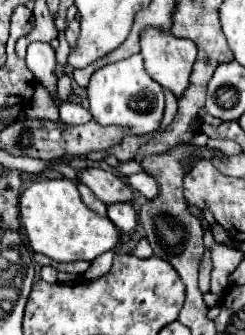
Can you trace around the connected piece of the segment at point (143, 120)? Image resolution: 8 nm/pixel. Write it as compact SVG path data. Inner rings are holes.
M134 54L134 56L130 56L130 58L124 58L124 60L118 60L118 62L112 62L112 64L106 64L106 66L102 66L102 68L100 68L100 70L96 70L96 72L94 72L94 74L92 74L92 78L90 78L90 84L88 84L88 100L90 100L90 112L92 112L92 116L94 116L94 120L96 120L96 122L100 122L100 124L104 124L104 126L108 126L108 124L118 124L118 126L132 126L132 128L134 128L134 134L146 134L146 132L152 132L152 130L156 130L156 128L158 128L158 124L160 124L160 120L162 120L162 112L164 112L164 88L162 88L162 86L160 86L160 84L158 84L158 82L154 82L154 80L152 80L152 78L150 78L150 76L148 76L148 72L146 72L146 70L144 70L144 66L142 66L142 56L140 56L140 54ZM152 100L158 100L158 106L156 106L156 108L154 108L154 112L138 112L138 110L140 110L140 108L142 108L142 110L148 110L148 108L152 108Z

